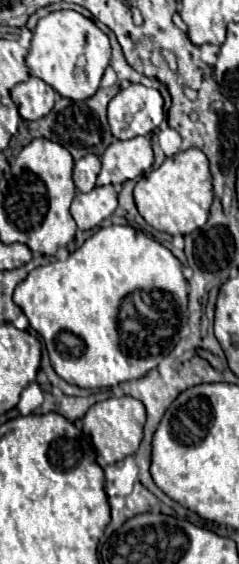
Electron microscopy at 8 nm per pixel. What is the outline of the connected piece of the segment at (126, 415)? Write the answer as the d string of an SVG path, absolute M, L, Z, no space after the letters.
M124 395L120 399L112 397L112 399L92 405L92 409L88 409L88 413L84 415L82 425L84 425L84 433L90 435L94 447L96 447L98 465L106 467L110 463L124 459L126 455L134 455L144 437L144 431L142 431L144 423L146 423L144 405L140 405L140 401L134 397L128 397L128 395Z

